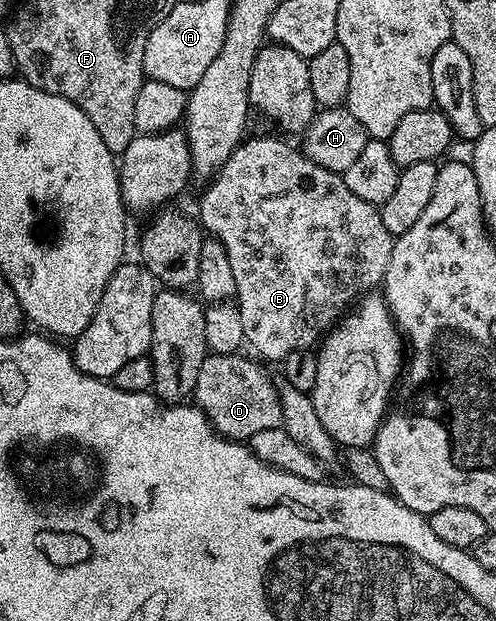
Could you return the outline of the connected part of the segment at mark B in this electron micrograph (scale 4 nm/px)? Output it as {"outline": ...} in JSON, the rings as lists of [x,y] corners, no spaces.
{"outline":[[[246,137],[241,145],[235,148],[235,152],[231,152],[231,156],[202,189],[206,190],[201,194],[201,214],[199,213],[200,225],[223,244],[227,252],[227,260],[231,260],[231,272],[235,275],[235,288],[237,289],[235,305],[243,320],[245,342],[248,345],[253,345],[262,354],[260,357],[266,363],[273,362],[273,364],[280,363],[281,359],[296,350],[308,350],[316,347],[322,341],[323,335],[337,325],[342,315],[362,295],[366,292],[376,291],[384,283],[387,264],[391,260],[395,241],[395,235],[387,232],[378,207],[367,204],[367,200],[359,200],[359,196],[355,196],[355,192],[351,192],[351,188],[347,188],[342,175],[331,172],[327,168],[319,168],[319,164],[312,162],[298,147],[296,150],[295,147],[288,146],[284,142],[286,139],[281,138]]]}

